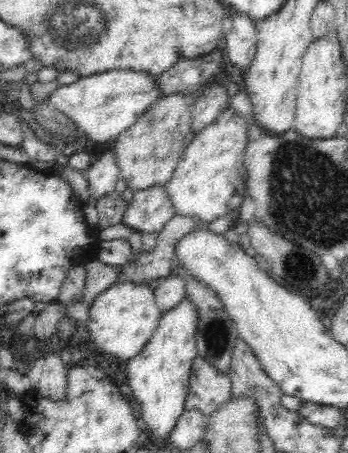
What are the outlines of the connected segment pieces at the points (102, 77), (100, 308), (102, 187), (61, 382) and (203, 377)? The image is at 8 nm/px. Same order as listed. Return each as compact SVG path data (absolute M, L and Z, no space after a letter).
M109 70L82 77L69 85L56 88L45 99L46 105L66 115L77 129L84 132L91 144L116 141L146 112L146 108L160 99L156 77L142 71Z
M117 281L93 299L85 326L92 342L108 354L117 356L117 362L123 366L144 348L161 313L155 302L155 295L147 285Z
M112 151L100 156L85 173L90 187L90 195L95 199L115 192L116 184L121 179L120 169L116 165L116 155Z
M53 351L44 353L44 356L33 362L28 374L32 390L54 402L62 400L68 390L67 372L68 368L57 353Z
M200 355L193 360L184 411L196 409L208 418L231 398L229 375L218 373Z

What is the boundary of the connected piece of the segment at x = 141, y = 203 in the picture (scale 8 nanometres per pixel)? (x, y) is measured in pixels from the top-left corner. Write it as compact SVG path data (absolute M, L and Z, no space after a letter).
M166 184L153 185L134 191L134 199L126 206L123 225L140 233L160 233L176 216L174 205L168 197Z

